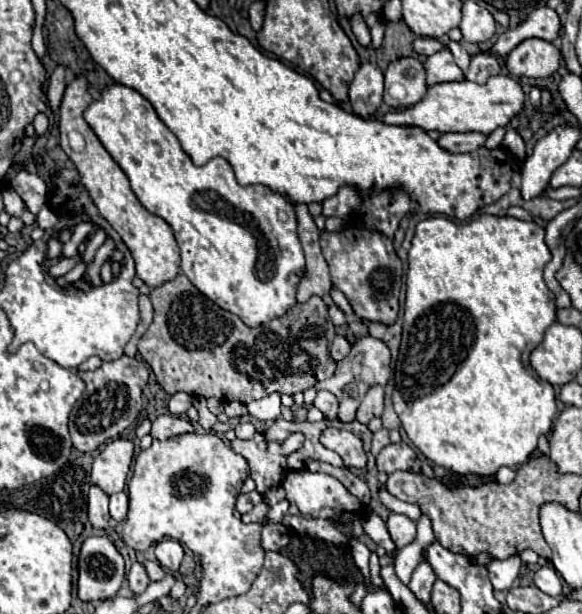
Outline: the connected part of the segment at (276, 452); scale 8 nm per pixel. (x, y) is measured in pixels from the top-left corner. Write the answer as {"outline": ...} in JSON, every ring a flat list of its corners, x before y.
{"outline":[[255,434,249,440,235,438,231,442,233,450,241,454,251,468,251,478,257,484,257,492,265,494,273,486,279,486,285,480,289,470,287,456,299,450,303,444,303,434,291,434,283,444,267,442,263,434]]}

